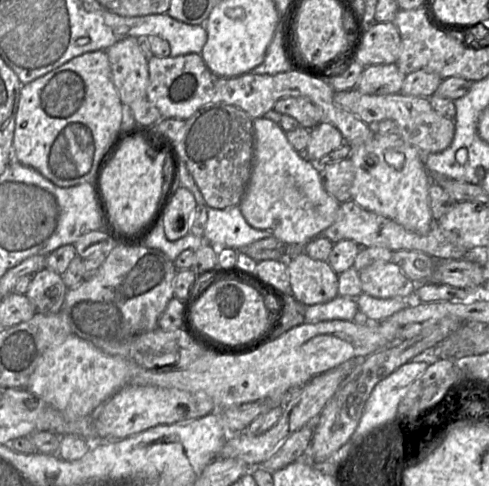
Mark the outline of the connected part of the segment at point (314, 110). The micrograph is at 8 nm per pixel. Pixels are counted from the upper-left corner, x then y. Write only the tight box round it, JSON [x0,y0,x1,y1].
[273,97,324,129]

